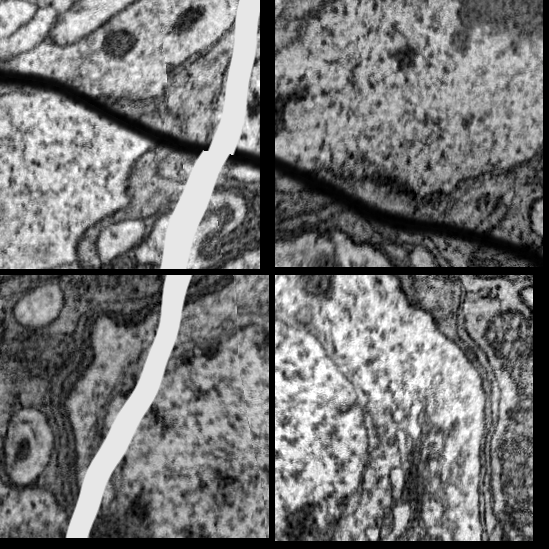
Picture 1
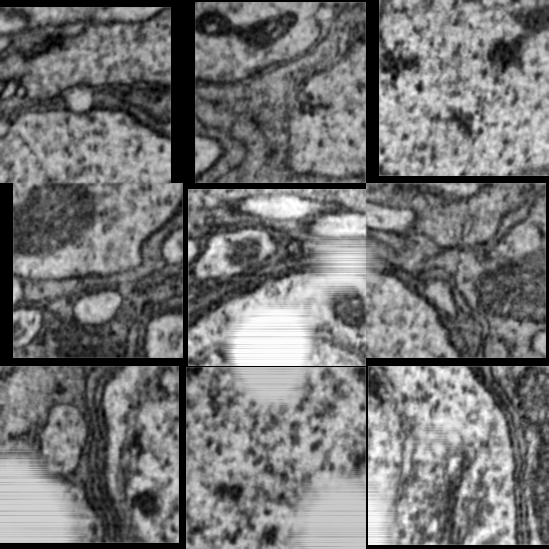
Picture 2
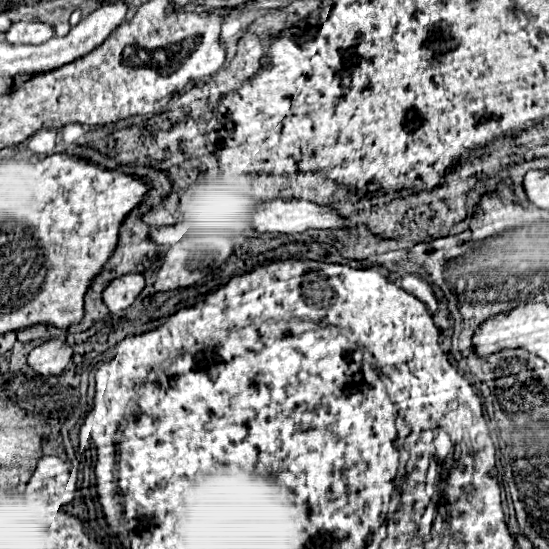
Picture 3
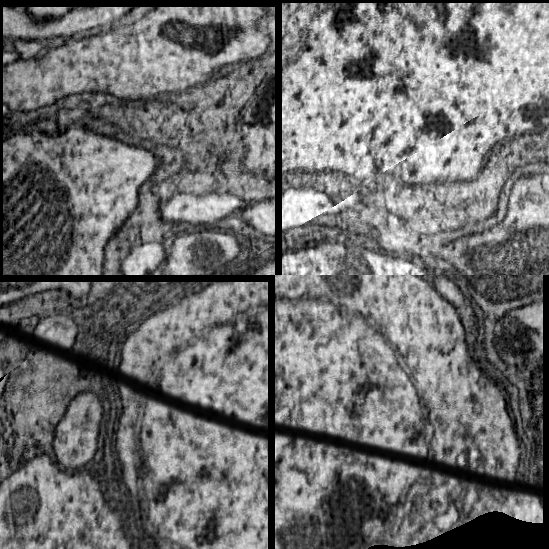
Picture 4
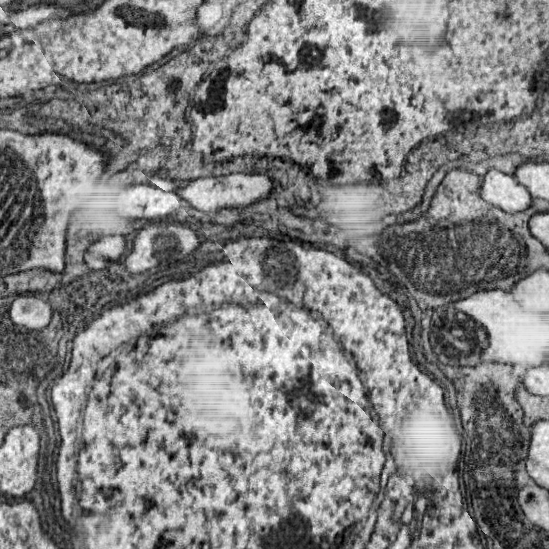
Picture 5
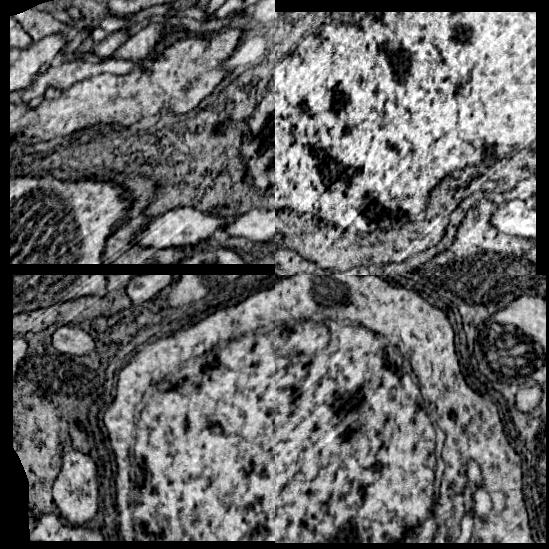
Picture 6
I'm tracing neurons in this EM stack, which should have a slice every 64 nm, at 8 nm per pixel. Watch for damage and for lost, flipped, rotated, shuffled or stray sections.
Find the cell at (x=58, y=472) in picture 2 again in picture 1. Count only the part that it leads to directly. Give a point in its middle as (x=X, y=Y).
(x=29, y=441)

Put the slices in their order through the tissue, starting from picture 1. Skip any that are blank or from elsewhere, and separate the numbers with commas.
1, 2, 3, 4, 5, 6

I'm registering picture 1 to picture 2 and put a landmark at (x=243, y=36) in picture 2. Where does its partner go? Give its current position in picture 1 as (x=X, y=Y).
(x=157, y=51)

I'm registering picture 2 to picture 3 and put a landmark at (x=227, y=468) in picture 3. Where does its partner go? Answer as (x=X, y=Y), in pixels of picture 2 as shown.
(x=239, y=459)

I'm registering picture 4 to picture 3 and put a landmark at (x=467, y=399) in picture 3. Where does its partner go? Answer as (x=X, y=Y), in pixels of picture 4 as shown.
(x=496, y=398)

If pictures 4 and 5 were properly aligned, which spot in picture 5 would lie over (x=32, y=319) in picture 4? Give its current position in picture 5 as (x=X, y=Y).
(x=12, y=302)

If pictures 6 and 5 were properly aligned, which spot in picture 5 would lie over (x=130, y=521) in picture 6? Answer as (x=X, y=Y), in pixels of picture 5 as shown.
(x=64, y=496)

